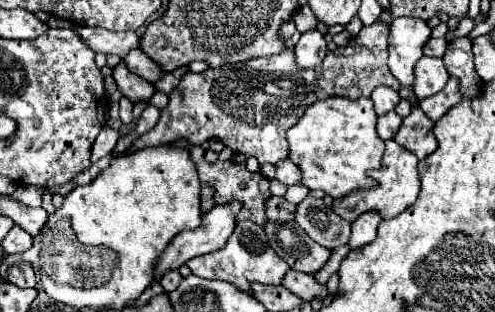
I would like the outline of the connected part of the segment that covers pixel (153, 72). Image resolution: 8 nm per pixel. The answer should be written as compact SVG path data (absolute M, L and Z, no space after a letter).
M131 50L131 54L127 54L125 64L131 72L139 74L141 78L145 78L147 82L155 84L157 80L161 80L165 76L165 70L147 54L143 54L143 50Z

